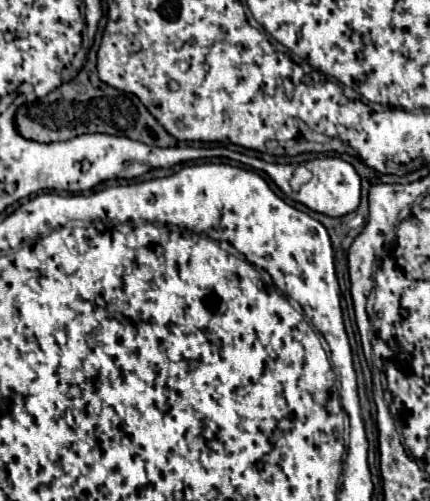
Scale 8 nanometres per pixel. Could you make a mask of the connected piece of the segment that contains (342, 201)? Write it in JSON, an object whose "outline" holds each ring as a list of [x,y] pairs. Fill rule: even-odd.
{"outline":[[[324,157],[310,161],[310,171],[312,179],[306,183],[306,187],[301,187],[297,192],[297,202],[328,217],[342,217],[356,211],[360,203],[360,177],[350,163],[342,161],[340,157]]]}

